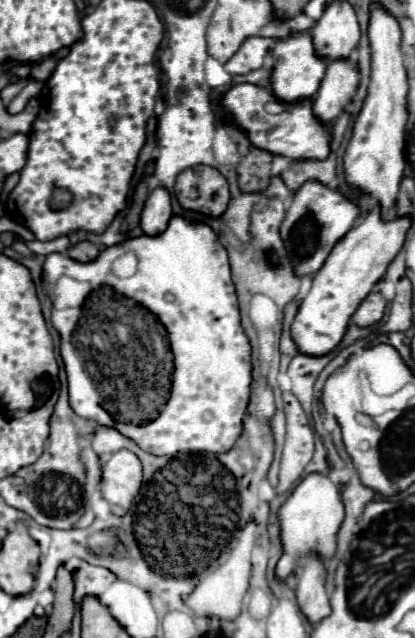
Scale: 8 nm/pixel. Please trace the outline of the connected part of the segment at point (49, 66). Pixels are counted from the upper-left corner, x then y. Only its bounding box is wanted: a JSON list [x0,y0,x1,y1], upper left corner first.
[31,57,57,81]

